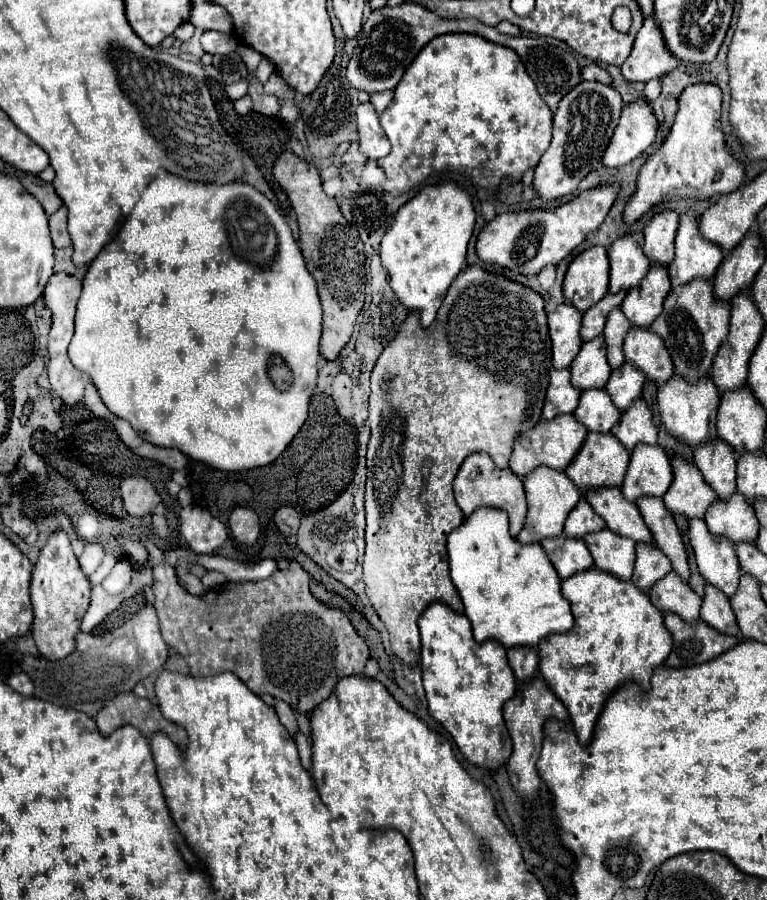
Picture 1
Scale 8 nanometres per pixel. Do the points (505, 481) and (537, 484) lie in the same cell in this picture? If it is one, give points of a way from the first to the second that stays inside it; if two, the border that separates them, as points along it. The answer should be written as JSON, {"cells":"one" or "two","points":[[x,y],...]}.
{"cells":"two","points":[[517,539],[517,536],[519,536],[521,530],[523,529],[523,526],[525,525],[525,520],[528,512],[523,479]]}

